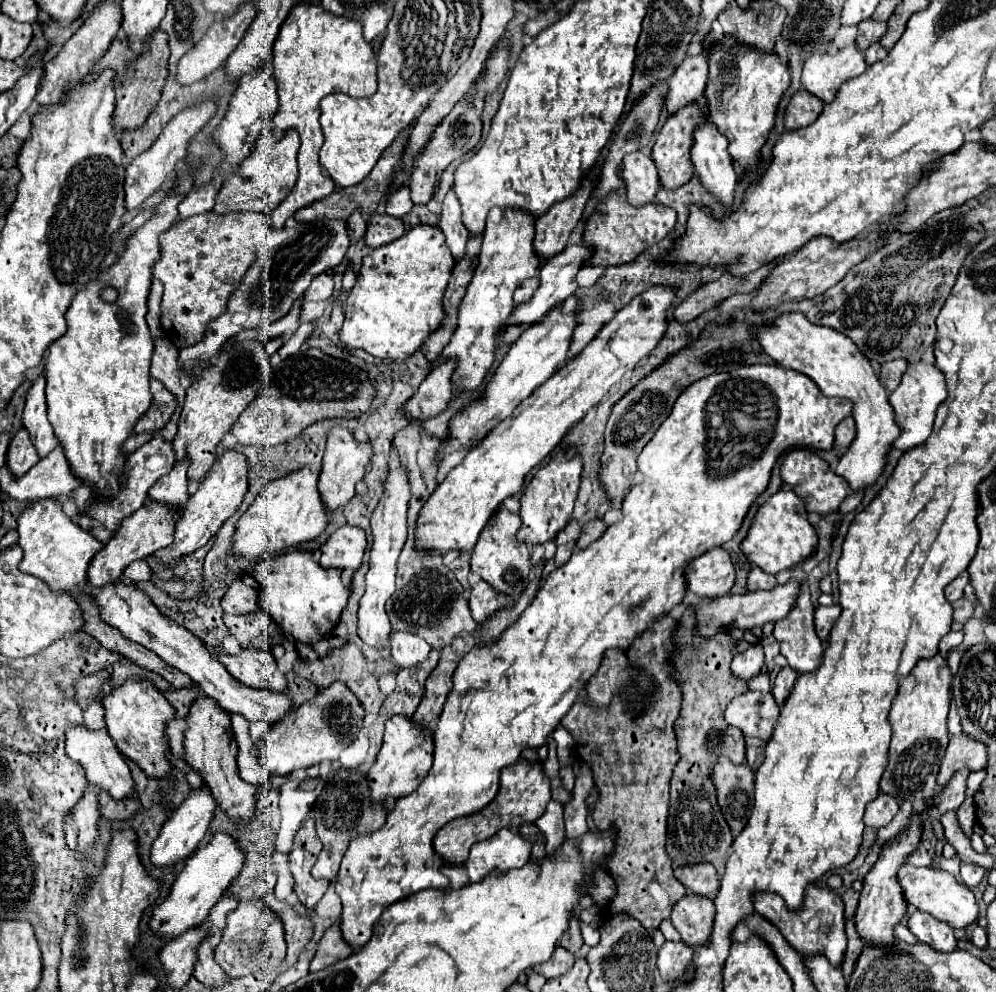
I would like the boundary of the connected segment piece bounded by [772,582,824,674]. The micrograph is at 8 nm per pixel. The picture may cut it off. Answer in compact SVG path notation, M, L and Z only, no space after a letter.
M800 584L796 604L786 618L774 622L774 638L780 644L780 654L798 672L810 672L820 664L824 644L814 632L814 604L810 600L808 584Z

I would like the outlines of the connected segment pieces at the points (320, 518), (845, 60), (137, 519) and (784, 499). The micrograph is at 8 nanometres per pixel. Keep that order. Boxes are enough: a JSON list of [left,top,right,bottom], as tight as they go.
[[232,466,328,556],[802,44,866,102],[88,498,184,586],[740,488,818,574]]

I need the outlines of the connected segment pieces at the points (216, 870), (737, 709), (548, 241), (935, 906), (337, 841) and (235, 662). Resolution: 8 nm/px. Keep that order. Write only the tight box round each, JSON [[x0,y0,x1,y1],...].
[[150,832,244,942],[724,690,780,740],[534,174,596,260],[900,864,980,930],[312,768,386,878],[218,648,286,692]]

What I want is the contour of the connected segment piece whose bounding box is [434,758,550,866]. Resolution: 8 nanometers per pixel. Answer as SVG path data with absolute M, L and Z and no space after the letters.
M518 760L512 766L502 768L500 774L500 790L496 798L482 808L480 812L474 812L470 816L460 816L450 820L436 836L434 840L434 850L450 864L462 866L468 858L468 852L472 844L482 842L490 836L494 836L500 828L518 828L528 822L536 822L544 812L546 804L550 802L550 778L544 774L542 762L534 760L532 764L528 760Z

